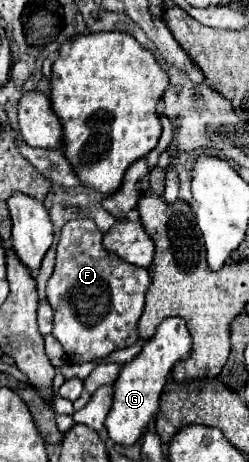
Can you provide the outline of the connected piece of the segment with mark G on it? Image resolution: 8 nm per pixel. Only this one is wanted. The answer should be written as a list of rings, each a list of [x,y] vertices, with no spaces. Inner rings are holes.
[[[178,316],[164,318],[160,322],[160,326],[156,328],[154,336],[144,340],[140,354],[122,366],[118,378],[112,384],[112,390],[114,390],[112,408],[106,416],[106,430],[108,430],[108,436],[112,438],[112,442],[130,446],[144,434],[146,426],[158,412],[158,400],[160,400],[162,388],[166,384],[168,372],[172,370],[172,366],[178,360],[184,360],[190,356],[190,344],[192,344],[192,340],[190,340],[184,320]]]

